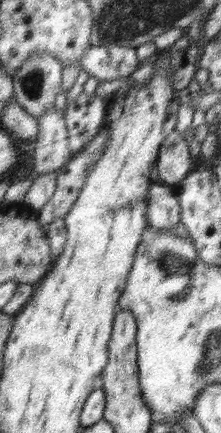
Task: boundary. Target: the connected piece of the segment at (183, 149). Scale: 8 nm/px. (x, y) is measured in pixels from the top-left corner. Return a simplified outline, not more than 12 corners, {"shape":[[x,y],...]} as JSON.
{"shape":[[176,128],[162,141],[156,173],[175,184],[192,171],[192,157]]}

